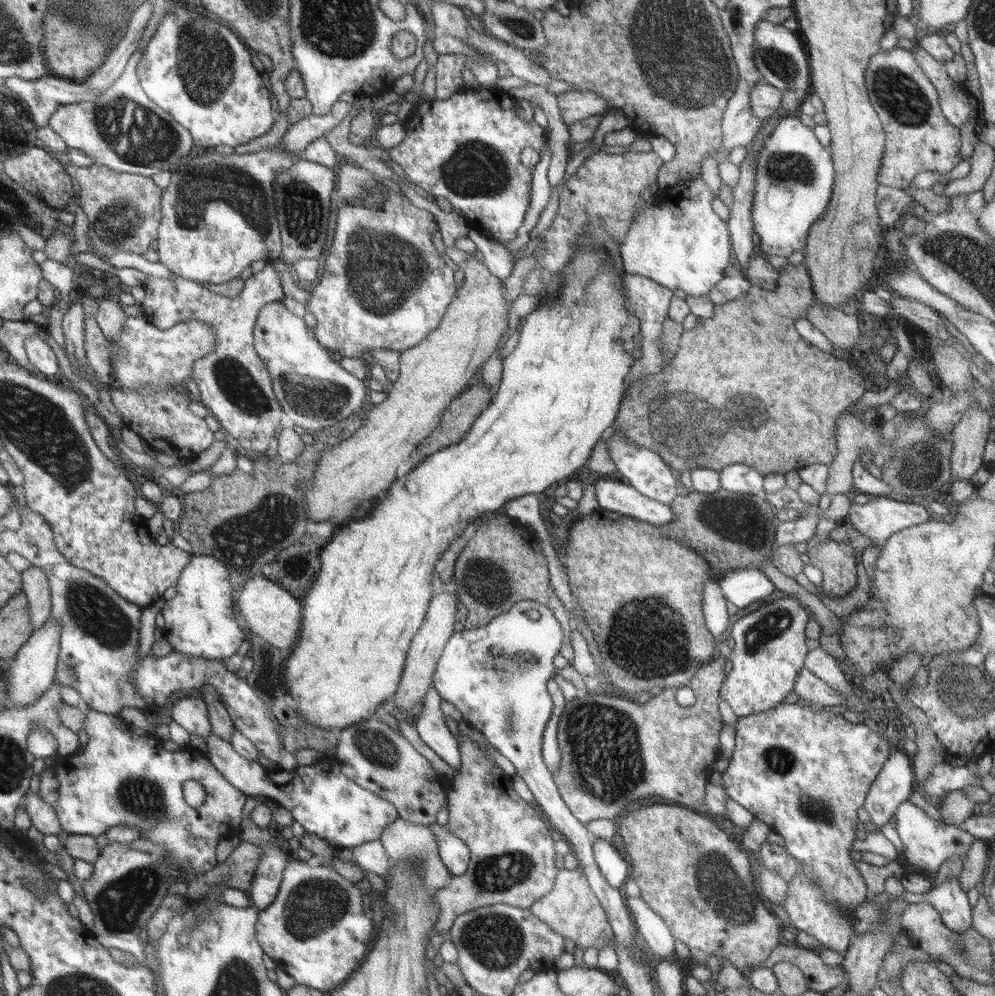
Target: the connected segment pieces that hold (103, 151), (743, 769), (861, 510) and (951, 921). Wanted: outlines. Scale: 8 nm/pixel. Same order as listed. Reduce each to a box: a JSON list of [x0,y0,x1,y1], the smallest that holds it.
[[49,49,195,177],[721,703,890,955],[849,496,932,547],[904,877,972,933]]

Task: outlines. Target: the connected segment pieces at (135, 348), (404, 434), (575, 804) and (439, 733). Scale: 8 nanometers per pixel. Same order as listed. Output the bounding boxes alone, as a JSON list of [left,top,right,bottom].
[[108,316,216,391],[303,257,510,528],[554,656,727,825],[413,686,462,770]]

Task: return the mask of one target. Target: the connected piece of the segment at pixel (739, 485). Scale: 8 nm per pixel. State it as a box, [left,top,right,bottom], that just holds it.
[719,464,764,495]

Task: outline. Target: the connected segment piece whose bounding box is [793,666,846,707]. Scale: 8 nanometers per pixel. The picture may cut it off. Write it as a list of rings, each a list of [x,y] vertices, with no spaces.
[[[805,666],[799,670],[794,692],[810,704],[821,704],[822,706],[836,706],[846,704],[845,698],[837,691],[812,674]]]

